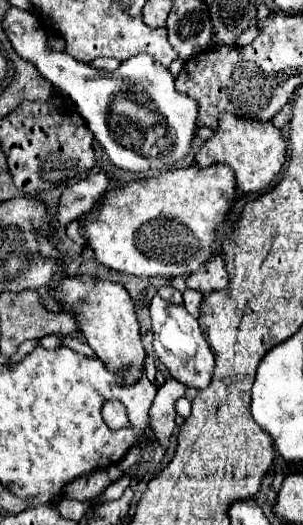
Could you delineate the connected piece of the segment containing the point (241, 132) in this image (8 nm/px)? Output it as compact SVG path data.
M223 113L219 117L219 129L199 149L195 161L199 167L209 167L215 163L223 163L231 167L235 171L239 191L249 193L249 191L261 191L269 187L269 183L283 169L285 155L287 155L287 145L283 133L271 121L255 121L255 119L237 117L235 113Z

